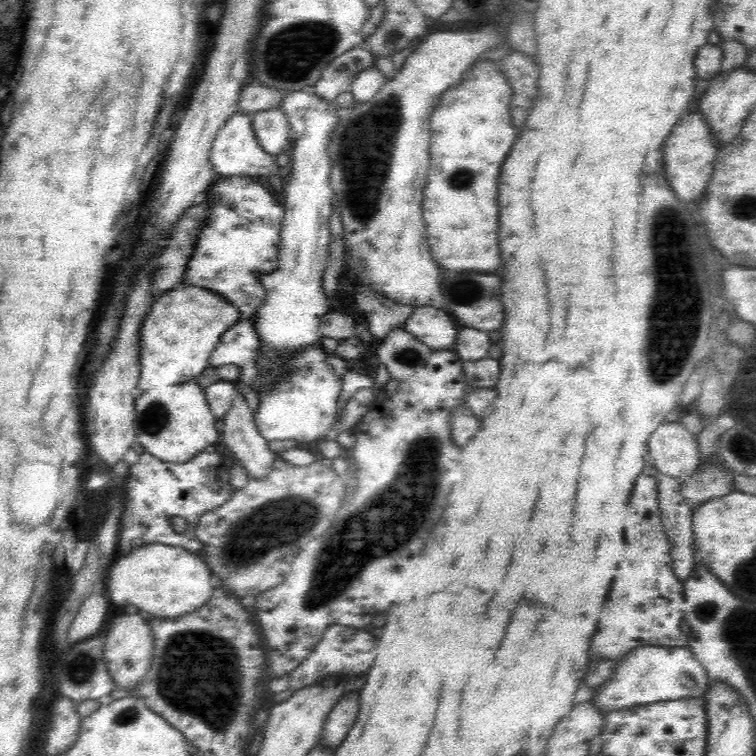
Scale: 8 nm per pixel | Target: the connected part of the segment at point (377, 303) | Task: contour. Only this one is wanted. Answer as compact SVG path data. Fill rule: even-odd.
M368 286L356 288L356 304L360 306L362 314L368 316L370 334L380 340L388 338L396 328L406 328L406 320L416 310L416 306L398 304L394 300L388 300L386 296L372 294Z

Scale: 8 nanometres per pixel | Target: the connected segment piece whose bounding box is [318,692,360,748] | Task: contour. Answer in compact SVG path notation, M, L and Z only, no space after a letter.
M350 692L346 694L328 714L326 724L324 724L324 736L320 738L318 746L328 746L328 748L338 748L346 734L350 732L352 724L356 722L358 716L358 698L360 692Z

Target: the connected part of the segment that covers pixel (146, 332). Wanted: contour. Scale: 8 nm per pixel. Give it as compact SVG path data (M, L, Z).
M178 286L164 292L152 306L148 318L140 328L140 382L144 392L174 394L180 382L198 380L206 368L210 368L212 350L216 350L218 338L228 332L230 326L240 322L242 314L212 290L200 286Z

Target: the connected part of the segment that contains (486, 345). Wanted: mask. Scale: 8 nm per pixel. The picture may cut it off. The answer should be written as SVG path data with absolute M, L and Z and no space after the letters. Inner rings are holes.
M460 326L460 334L458 334L452 350L466 362L484 360L484 358L488 358L488 352L492 348L492 342L490 342L488 334L490 332Z

